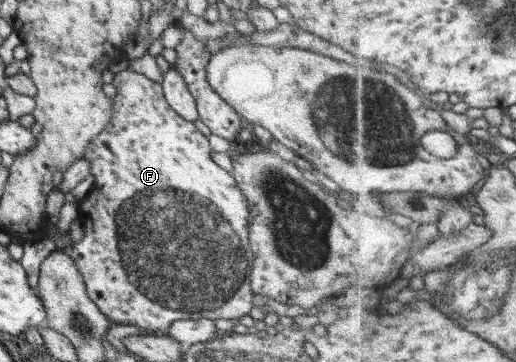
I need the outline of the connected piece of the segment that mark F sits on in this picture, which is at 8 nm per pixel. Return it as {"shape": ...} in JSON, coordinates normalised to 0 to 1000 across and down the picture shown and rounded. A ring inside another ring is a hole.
{"shape":[[[250,188],[221,204],[215,229],[225,257],[213,271],[217,282],[217,318],[205,354],[184,376],[169,401],[157,439],[169,439],[174,453],[174,481],[180,486],[180,517],[165,544],[151,555],[149,605],[163,633],[161,657],[138,674],[134,707],[145,727],[169,818],[192,851],[213,890],[256,895],[269,912],[295,920],[320,912],[339,884],[366,878],[403,878],[417,884],[463,881],[486,856],[490,843],[490,807],[484,798],[484,735],[488,732],[488,696],[481,677],[481,564],[463,517],[446,478],[428,467],[409,439],[401,381],[384,365],[372,337],[353,329],[326,287],[314,262],[310,229],[297,227],[281,207],[269,204]]]}

